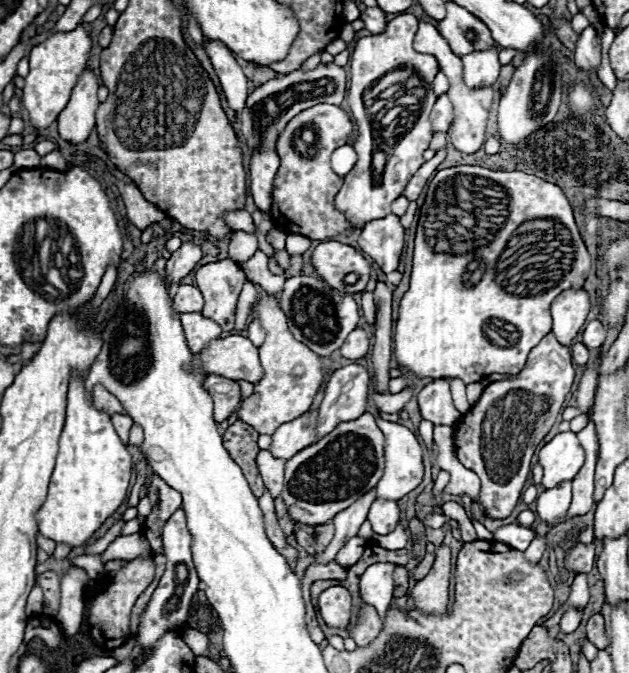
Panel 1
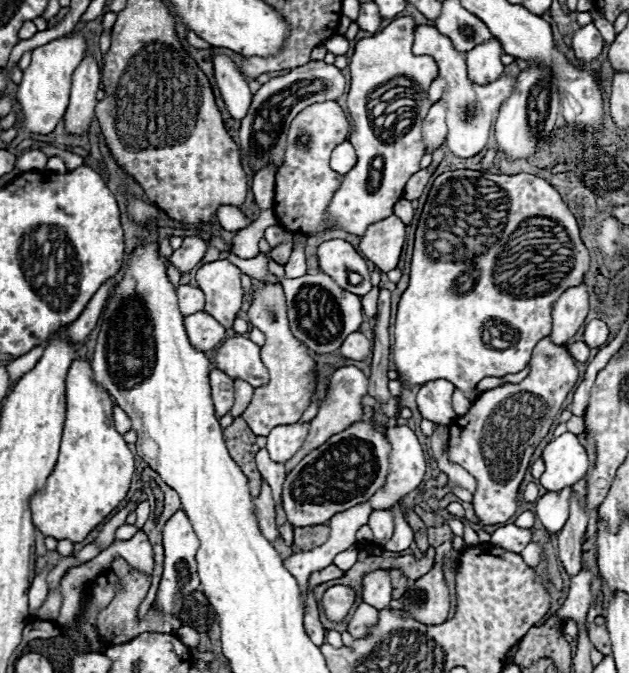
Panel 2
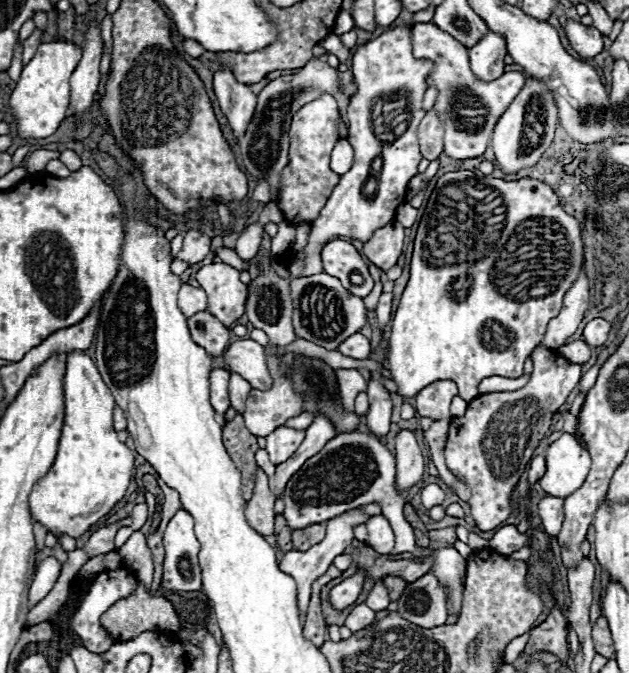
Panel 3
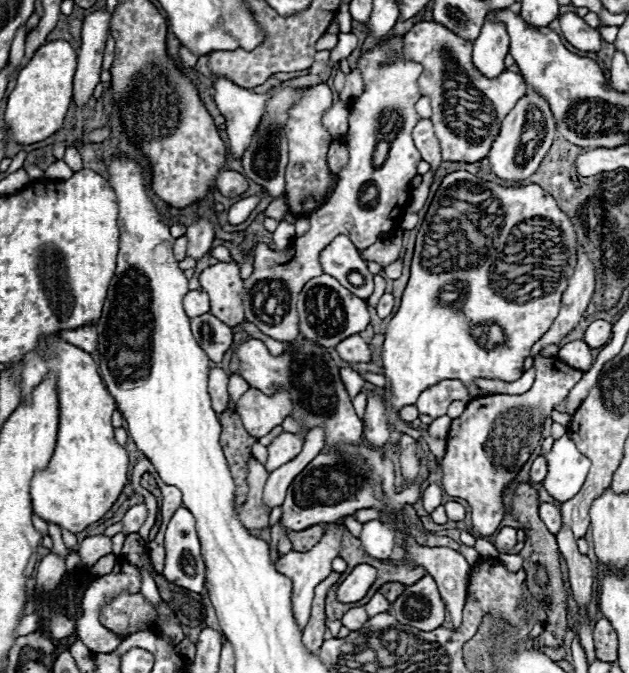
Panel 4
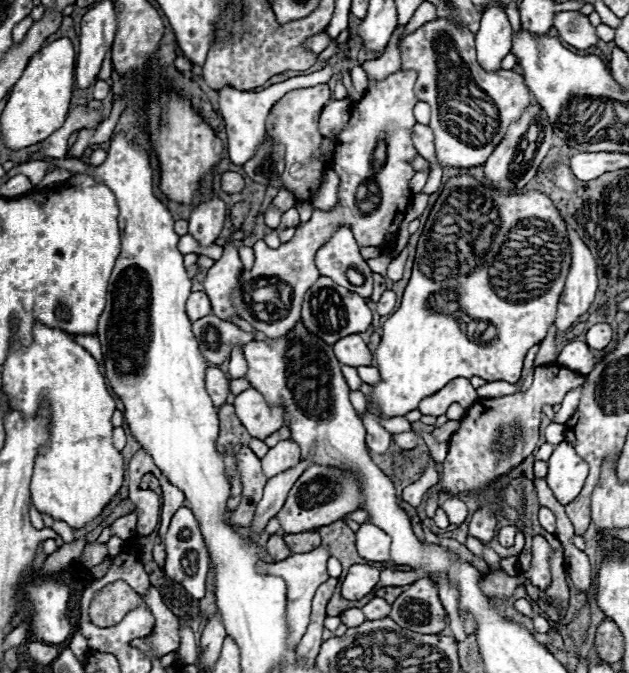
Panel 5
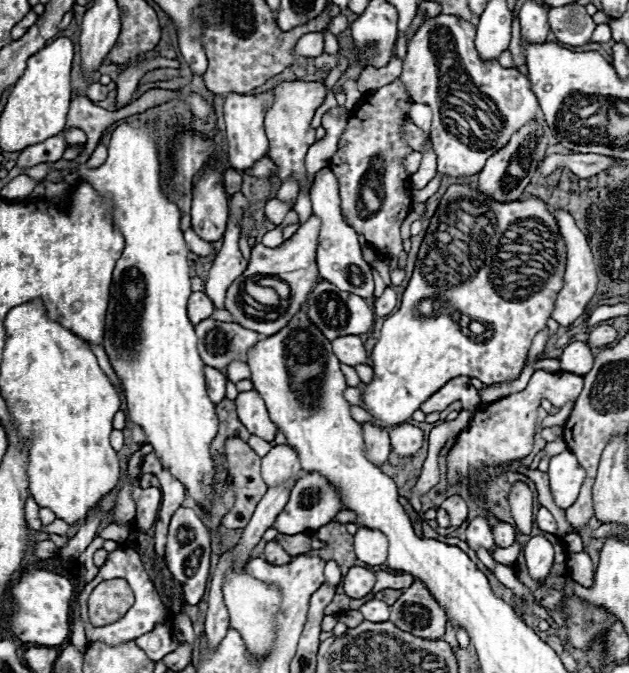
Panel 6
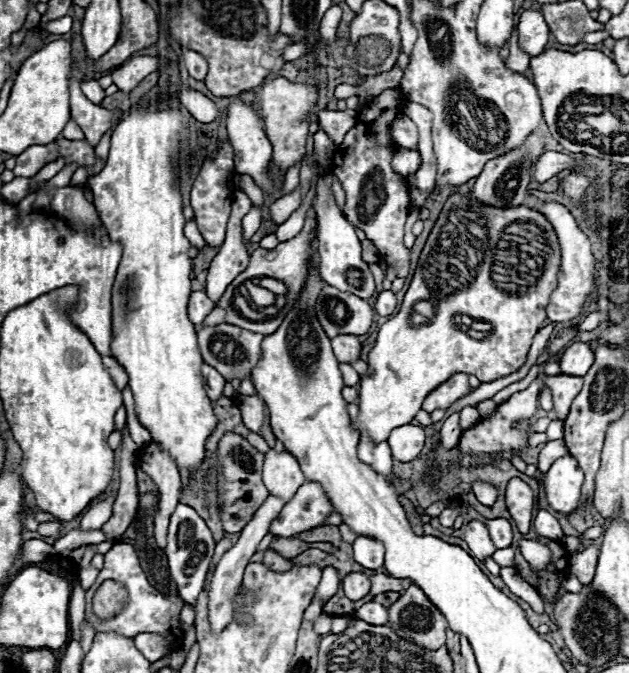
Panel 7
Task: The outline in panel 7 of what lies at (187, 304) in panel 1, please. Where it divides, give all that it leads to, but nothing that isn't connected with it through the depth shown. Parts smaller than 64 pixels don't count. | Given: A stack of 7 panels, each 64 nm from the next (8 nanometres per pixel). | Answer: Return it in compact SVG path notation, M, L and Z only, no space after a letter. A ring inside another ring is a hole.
M198 290L198 292L192 292L190 294L190 302L188 302L188 316L194 324L202 324L202 320L214 310L216 302L212 302L206 292Z

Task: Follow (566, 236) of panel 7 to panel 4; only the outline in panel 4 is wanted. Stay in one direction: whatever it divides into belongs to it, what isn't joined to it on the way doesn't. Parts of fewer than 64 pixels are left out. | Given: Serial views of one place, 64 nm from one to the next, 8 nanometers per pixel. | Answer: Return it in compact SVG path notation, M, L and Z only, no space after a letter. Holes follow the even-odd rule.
M578 246L578 262L576 262L574 274L568 280L568 288L562 294L560 314L554 320L554 324L550 326L550 330L542 336L542 340L538 340L532 346L530 358L534 358L540 352L540 348L544 348L548 344L558 344L568 332L572 332L576 328L576 324L580 322L582 314L586 312L586 308L592 300L594 286L596 286L594 264L588 258L588 254L584 252L584 248Z

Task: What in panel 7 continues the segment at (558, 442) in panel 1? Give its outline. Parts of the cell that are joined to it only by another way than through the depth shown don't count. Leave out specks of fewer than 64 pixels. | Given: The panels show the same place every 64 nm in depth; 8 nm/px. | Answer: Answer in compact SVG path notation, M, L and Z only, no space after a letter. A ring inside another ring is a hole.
M568 454L556 460L544 476L544 498L546 504L560 514L572 514L580 508L584 474L578 462Z

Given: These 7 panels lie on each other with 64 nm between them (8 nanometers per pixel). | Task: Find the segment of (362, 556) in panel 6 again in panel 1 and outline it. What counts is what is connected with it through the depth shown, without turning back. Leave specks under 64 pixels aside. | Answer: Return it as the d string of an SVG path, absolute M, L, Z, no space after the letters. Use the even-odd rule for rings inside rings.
M376 500L368 512L368 520L372 524L372 530L380 536L390 534L400 518L400 508L396 502L384 502L384 500Z

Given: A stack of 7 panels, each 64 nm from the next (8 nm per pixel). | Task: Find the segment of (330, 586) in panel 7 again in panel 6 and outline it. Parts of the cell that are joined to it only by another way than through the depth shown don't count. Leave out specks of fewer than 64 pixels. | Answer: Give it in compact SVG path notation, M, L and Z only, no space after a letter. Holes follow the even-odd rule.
M326 562L326 568L324 568L324 582L328 584L328 586L338 586L340 584L340 580L342 580L342 574L340 574L340 568L338 568L338 564L336 562Z

